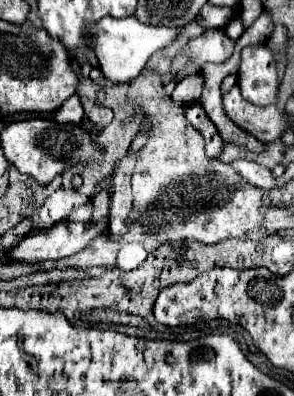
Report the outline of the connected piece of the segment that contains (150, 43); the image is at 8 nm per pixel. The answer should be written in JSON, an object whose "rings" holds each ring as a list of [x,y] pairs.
{"rings":[[[106,16],[104,20],[90,24],[86,30],[86,36],[92,36],[90,48],[96,54],[102,76],[116,82],[116,84],[120,84],[120,82],[124,84],[140,74],[140,70],[146,66],[148,58],[156,50],[170,46],[176,40],[178,32],[180,32],[178,28],[152,28],[148,24],[140,24],[134,16],[130,16],[130,18]]]}

